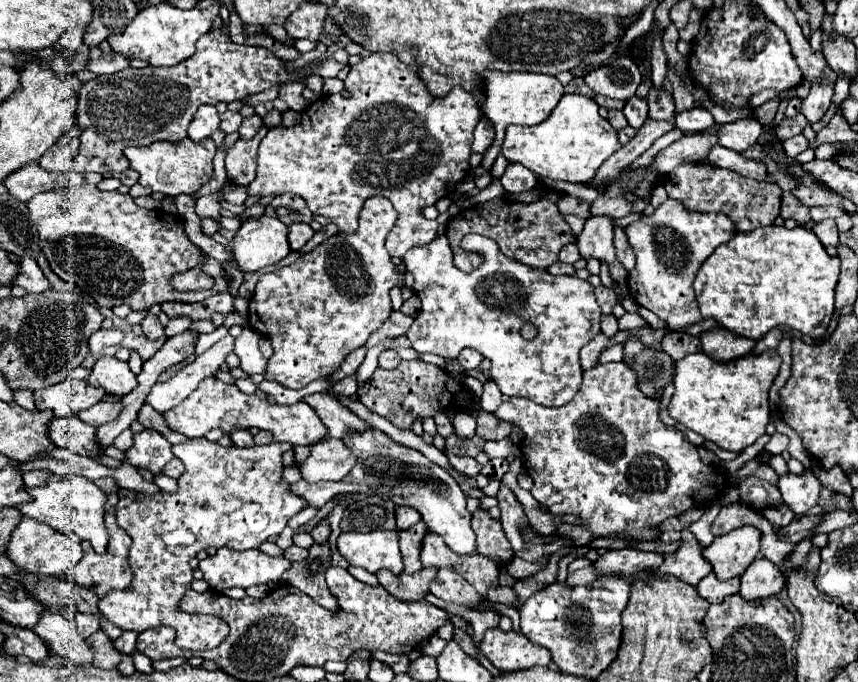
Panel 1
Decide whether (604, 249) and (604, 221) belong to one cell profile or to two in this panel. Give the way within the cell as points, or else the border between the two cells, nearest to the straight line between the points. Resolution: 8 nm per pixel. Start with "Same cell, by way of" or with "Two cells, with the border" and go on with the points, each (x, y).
Same cell, by way of (604, 235)

